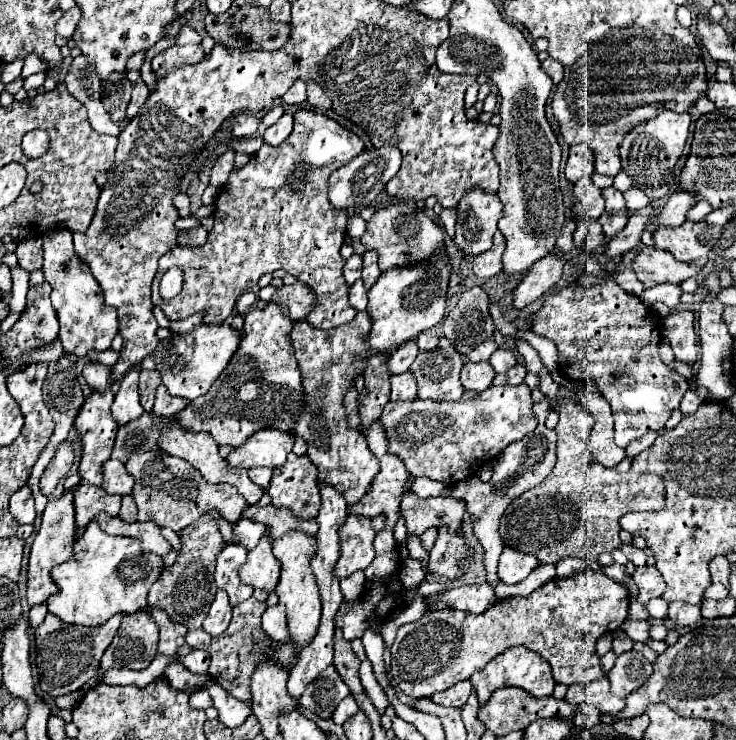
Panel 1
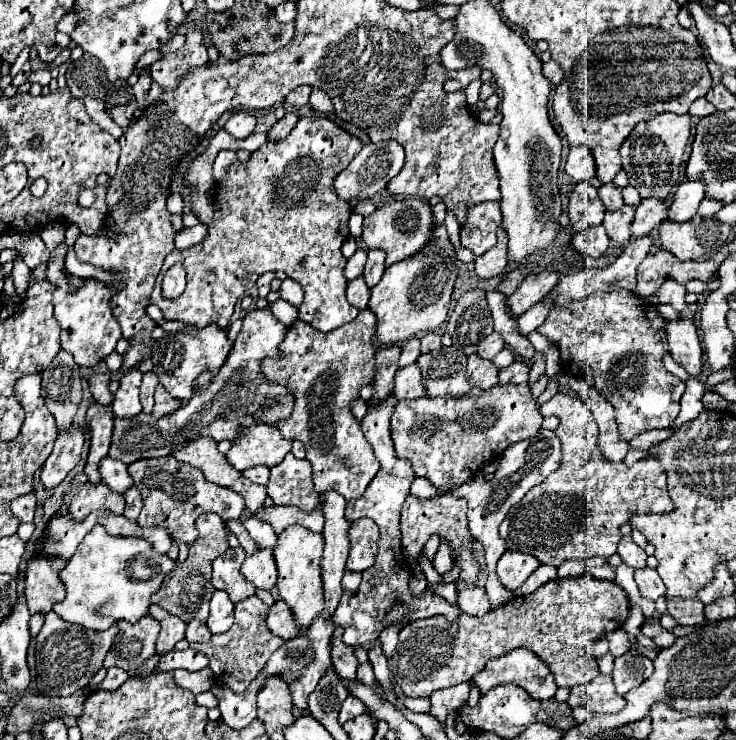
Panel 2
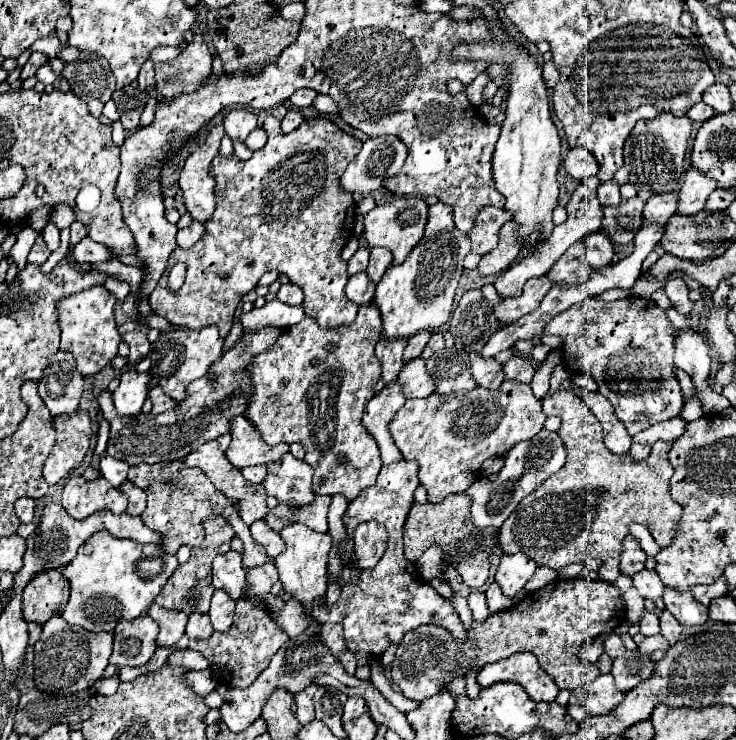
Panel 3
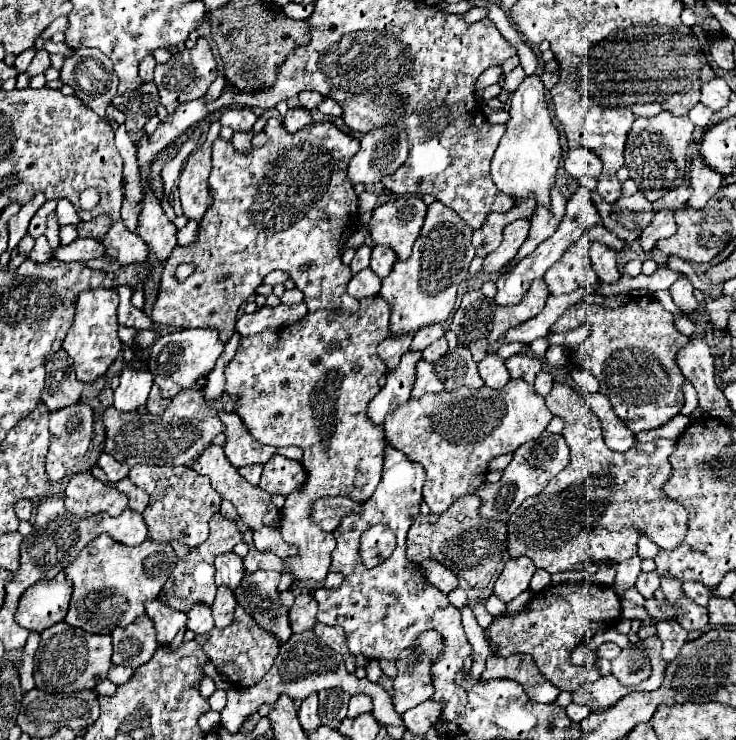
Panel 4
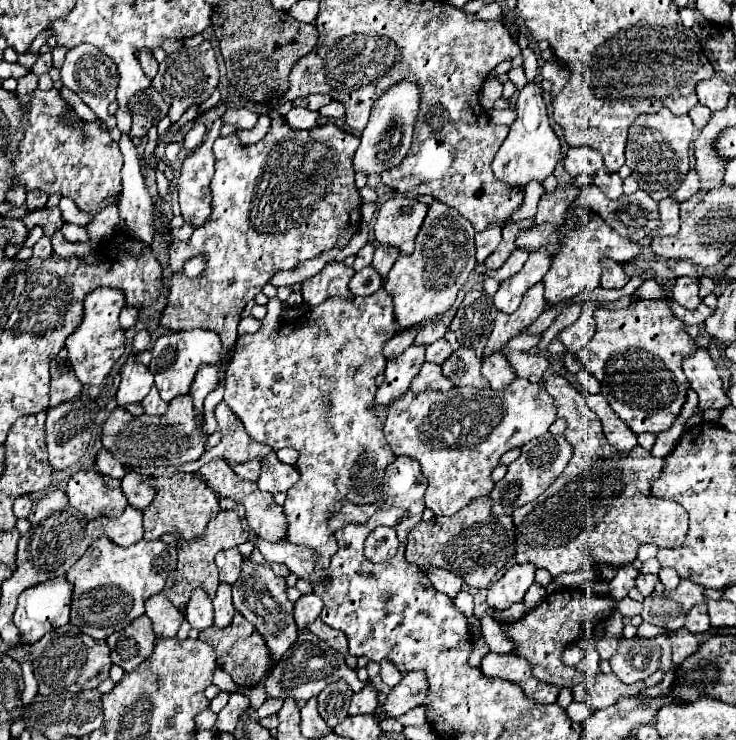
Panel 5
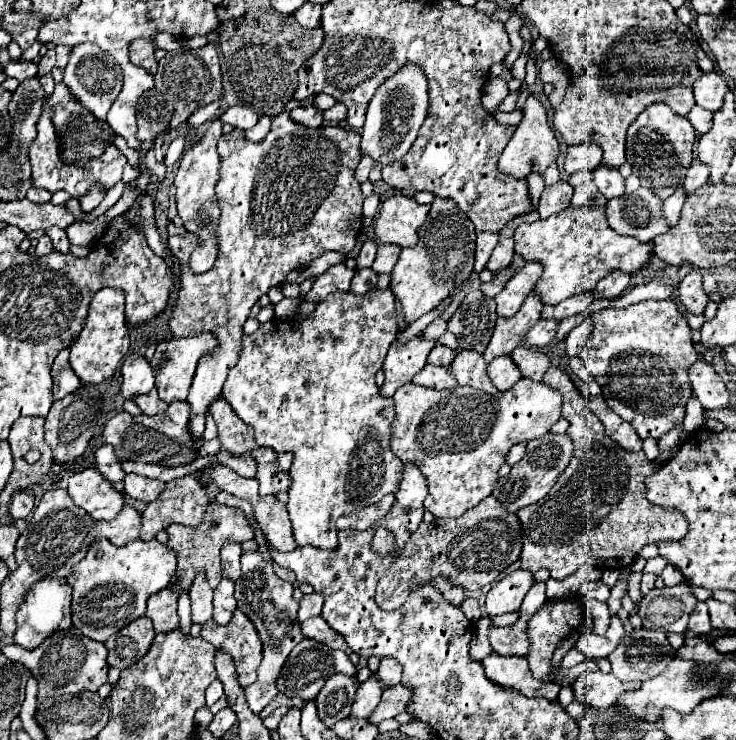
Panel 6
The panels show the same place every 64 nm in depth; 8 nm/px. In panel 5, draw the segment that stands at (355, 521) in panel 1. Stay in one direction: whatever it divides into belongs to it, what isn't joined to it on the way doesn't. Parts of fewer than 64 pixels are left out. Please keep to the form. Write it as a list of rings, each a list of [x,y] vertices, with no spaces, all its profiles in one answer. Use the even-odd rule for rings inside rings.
[[[378,526],[370,532],[370,536],[366,540],[368,560],[384,562],[384,560],[392,558],[396,554],[396,550],[398,550],[398,538],[396,538],[396,532],[392,532],[392,528]]]

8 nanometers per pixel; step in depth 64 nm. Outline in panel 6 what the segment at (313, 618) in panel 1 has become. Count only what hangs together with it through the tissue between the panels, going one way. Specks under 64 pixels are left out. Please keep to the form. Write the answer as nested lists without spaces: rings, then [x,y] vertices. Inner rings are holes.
[[[374,288],[362,296],[352,294],[352,292],[334,292],[330,294],[326,300],[322,300],[316,306],[316,312],[312,312],[312,316],[308,316],[308,320],[270,320],[266,324],[262,324],[254,334],[244,336],[242,338],[242,356],[236,364],[236,368],[232,368],[226,384],[224,384],[224,392],[222,396],[230,402],[230,406],[234,408],[234,412],[246,422],[252,424],[256,430],[256,442],[260,446],[270,446],[276,452],[292,452],[294,454],[294,464],[290,468],[290,478],[292,484],[288,488],[290,500],[288,500],[288,514],[292,520],[292,528],[294,528],[294,536],[298,544],[308,544],[314,548],[324,548],[324,550],[332,550],[336,546],[336,520],[340,516],[352,516],[356,512],[360,512],[360,508],[378,504],[386,494],[396,494],[400,490],[400,480],[402,480],[402,464],[398,460],[398,456],[392,452],[390,448],[390,440],[392,440],[392,422],[396,420],[396,412],[394,412],[394,400],[392,398],[384,398],[380,394],[380,388],[376,386],[376,372],[382,370],[384,364],[384,356],[390,348],[390,344],[396,338],[396,298],[394,294],[386,288]]]

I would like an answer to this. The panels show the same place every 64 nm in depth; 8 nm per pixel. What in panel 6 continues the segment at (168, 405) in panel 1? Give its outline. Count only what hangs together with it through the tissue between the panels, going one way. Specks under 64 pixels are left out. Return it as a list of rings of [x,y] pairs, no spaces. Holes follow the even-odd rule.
[[[152,388],[148,394],[136,394],[132,400],[144,414],[160,414],[160,412],[164,412],[168,408],[168,404],[164,404],[158,398],[158,390],[156,388]]]

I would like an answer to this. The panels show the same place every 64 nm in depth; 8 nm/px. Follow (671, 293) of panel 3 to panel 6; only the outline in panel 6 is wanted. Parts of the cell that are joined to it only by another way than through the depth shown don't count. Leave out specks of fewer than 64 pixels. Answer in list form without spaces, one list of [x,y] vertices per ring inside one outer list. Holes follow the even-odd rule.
[[[698,270],[690,272],[678,286],[678,300],[690,314],[704,314],[708,306],[708,294],[702,288],[702,274]]]

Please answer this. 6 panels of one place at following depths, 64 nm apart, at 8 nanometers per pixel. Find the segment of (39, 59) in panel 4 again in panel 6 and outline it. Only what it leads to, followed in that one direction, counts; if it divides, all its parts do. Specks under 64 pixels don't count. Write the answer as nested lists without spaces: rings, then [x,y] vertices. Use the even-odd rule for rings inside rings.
[[[50,50],[44,58],[42,58],[42,62],[38,64],[38,72],[40,72],[40,76],[44,76],[44,74],[50,74],[50,70],[56,66],[56,52],[54,50]]]

